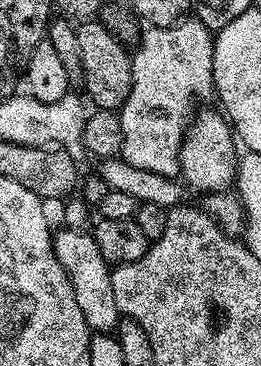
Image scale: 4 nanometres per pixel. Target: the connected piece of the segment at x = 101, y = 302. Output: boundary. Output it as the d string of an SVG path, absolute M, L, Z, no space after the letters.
M63 227L61 231L53 233L54 253L70 280L72 290L76 294L76 302L86 319L86 325L98 334L113 333L120 323L120 313L116 306L116 298L112 294L111 265L107 264L100 254L100 246L96 246L89 231L68 227Z

